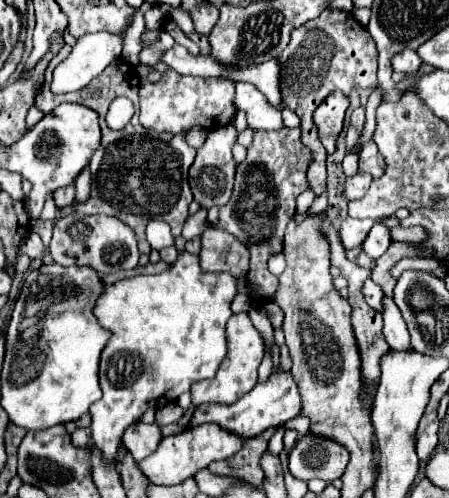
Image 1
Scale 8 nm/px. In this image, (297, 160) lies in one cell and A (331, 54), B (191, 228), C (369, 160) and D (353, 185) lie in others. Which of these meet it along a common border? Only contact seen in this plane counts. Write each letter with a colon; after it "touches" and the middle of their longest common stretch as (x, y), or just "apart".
A: touches (311, 155)
B: touches (207, 218)
C: apart
D: apart

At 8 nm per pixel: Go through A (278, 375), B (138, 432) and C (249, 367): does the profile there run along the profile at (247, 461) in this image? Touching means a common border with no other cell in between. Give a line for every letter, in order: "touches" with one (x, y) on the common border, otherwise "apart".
A: touches (261, 432)
B: apart
C: apart

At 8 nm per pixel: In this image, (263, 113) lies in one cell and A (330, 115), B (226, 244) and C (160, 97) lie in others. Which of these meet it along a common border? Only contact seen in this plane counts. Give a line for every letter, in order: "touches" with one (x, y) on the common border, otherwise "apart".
A: apart
B: apart
C: touches (234, 97)

